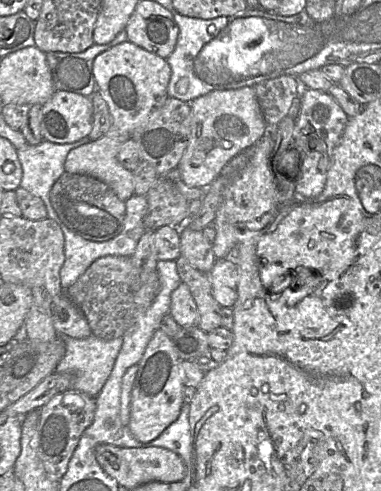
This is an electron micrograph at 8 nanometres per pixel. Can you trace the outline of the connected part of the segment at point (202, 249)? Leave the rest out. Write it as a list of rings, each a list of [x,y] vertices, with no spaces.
[[[188,226],[179,230],[181,255],[200,272],[210,272],[217,260],[213,244],[205,238],[202,231],[192,230]]]

